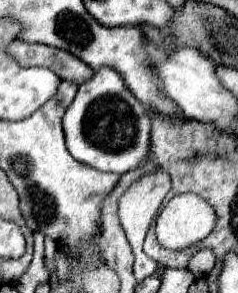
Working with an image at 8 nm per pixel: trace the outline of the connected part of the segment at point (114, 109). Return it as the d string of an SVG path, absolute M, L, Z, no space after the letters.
M103 67L93 79L79 87L73 103L63 115L63 131L69 153L99 171L127 173L145 167L151 161L151 121L147 121L143 105L125 87L117 71Z

